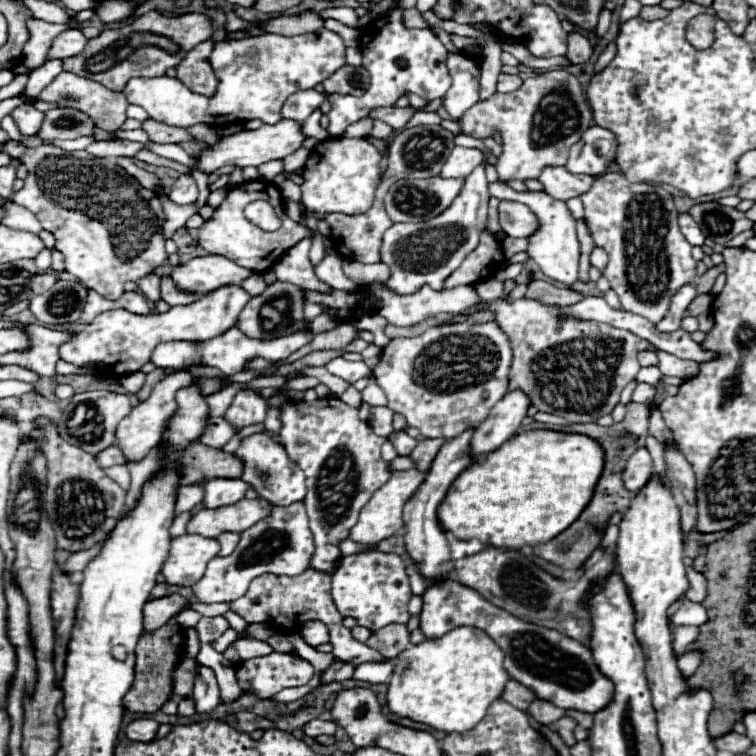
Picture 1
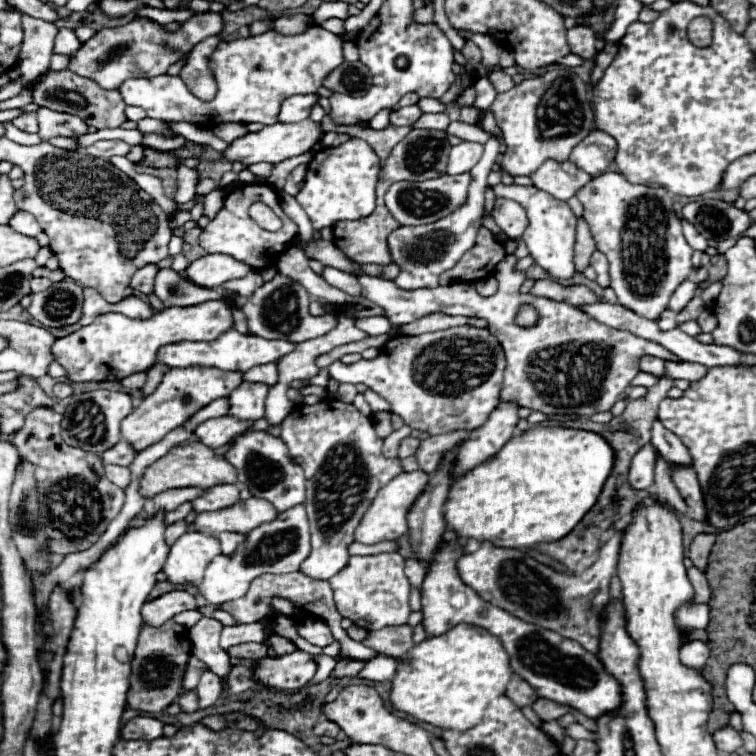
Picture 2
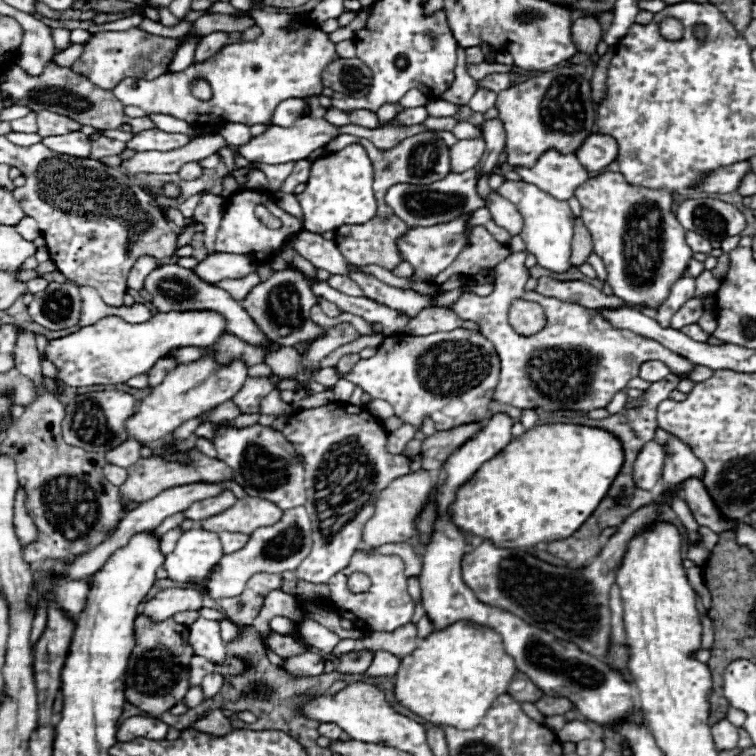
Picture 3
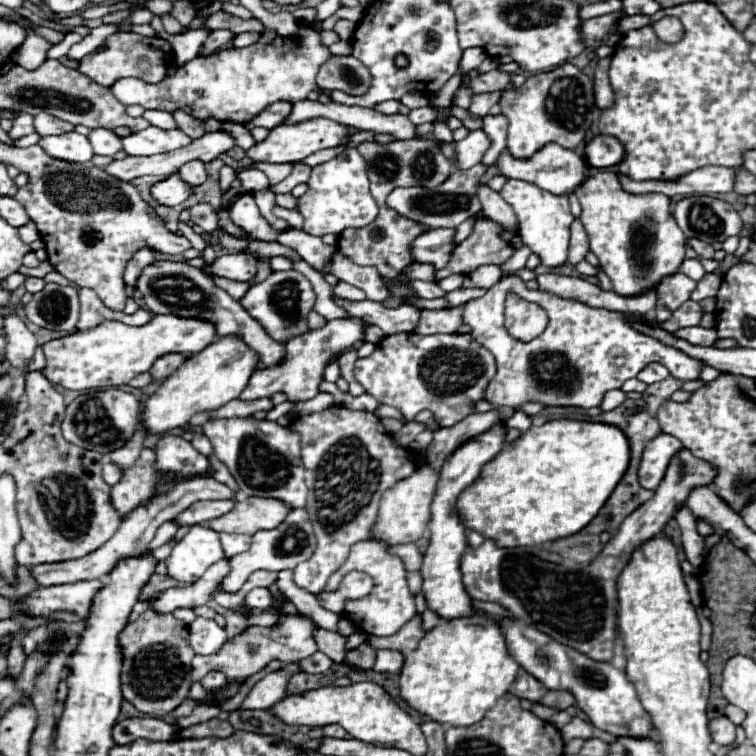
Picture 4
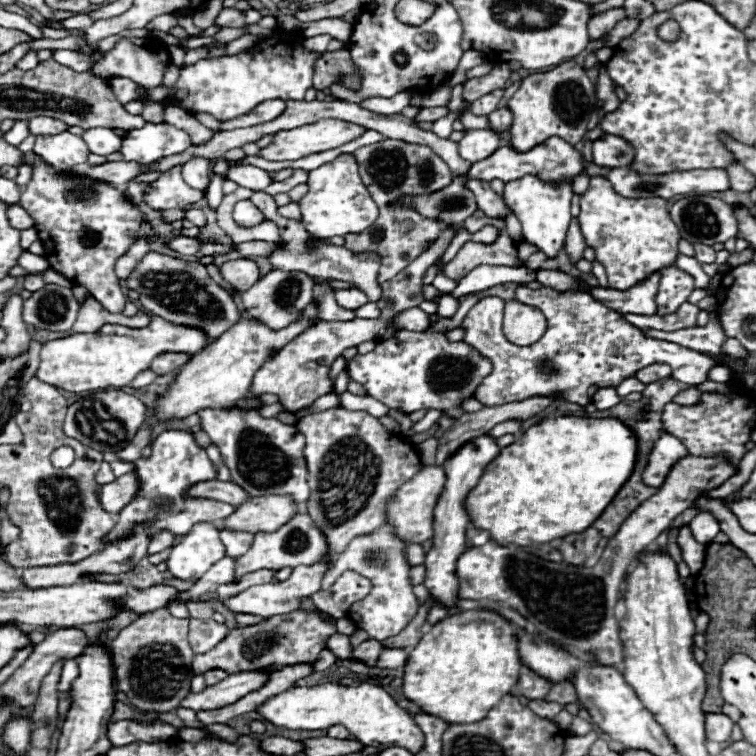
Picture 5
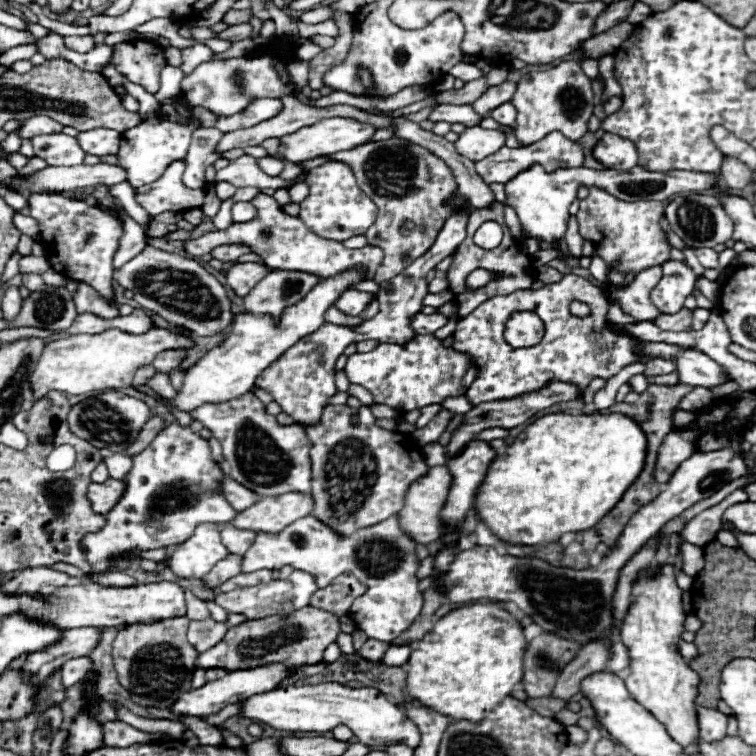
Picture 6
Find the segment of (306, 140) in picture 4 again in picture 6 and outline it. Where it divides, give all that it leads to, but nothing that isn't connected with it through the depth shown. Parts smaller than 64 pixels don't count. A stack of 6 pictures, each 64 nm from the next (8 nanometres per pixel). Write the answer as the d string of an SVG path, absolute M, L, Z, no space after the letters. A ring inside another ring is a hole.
M326 118L320 120L318 124L306 126L290 136L284 136L280 140L280 154L284 154L288 160L292 162L304 162L304 160L312 160L318 156L326 156L326 154L334 154L340 150L354 150L358 146L364 146L366 142L372 142L372 136L378 128L370 128L370 124L362 124L358 120L342 120L342 118Z

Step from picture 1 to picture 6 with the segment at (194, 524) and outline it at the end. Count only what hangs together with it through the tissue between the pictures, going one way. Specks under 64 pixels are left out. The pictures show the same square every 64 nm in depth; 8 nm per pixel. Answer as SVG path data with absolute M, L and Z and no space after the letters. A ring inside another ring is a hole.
M290 492L286 496L264 496L258 500L258 504L250 506L244 512L238 512L232 524L244 530L278 534L294 520L312 514L312 510L312 496L298 496L298 492Z

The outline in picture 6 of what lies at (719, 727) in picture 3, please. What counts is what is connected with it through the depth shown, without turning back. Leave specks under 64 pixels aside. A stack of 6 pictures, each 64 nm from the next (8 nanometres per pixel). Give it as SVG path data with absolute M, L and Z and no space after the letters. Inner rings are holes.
M696 706L696 714L698 714L698 736L702 740L712 742L726 736L726 722L728 722L726 714L702 706Z

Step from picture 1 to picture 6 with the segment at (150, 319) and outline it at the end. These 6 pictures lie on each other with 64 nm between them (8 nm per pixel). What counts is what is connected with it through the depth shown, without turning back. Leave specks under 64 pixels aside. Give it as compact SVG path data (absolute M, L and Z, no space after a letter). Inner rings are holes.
M150 328L146 334L126 334L120 330L106 330L102 334L76 334L68 336L56 342L50 342L42 350L42 360L38 362L36 370L30 378L30 388L34 392L34 398L46 396L46 392L64 392L64 394L84 394L92 390L118 390L128 388L132 384L134 372L138 366L150 364L160 352L168 348L190 348L194 344L192 336L182 338L172 334L166 328Z

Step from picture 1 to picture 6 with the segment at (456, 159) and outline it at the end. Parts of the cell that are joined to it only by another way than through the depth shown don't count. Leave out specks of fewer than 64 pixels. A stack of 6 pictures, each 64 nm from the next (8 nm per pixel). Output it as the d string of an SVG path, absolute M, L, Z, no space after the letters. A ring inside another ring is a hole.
M466 128L460 132L456 142L456 150L472 162L478 162L494 152L498 152L506 142L506 132L502 130L486 130L486 128Z

